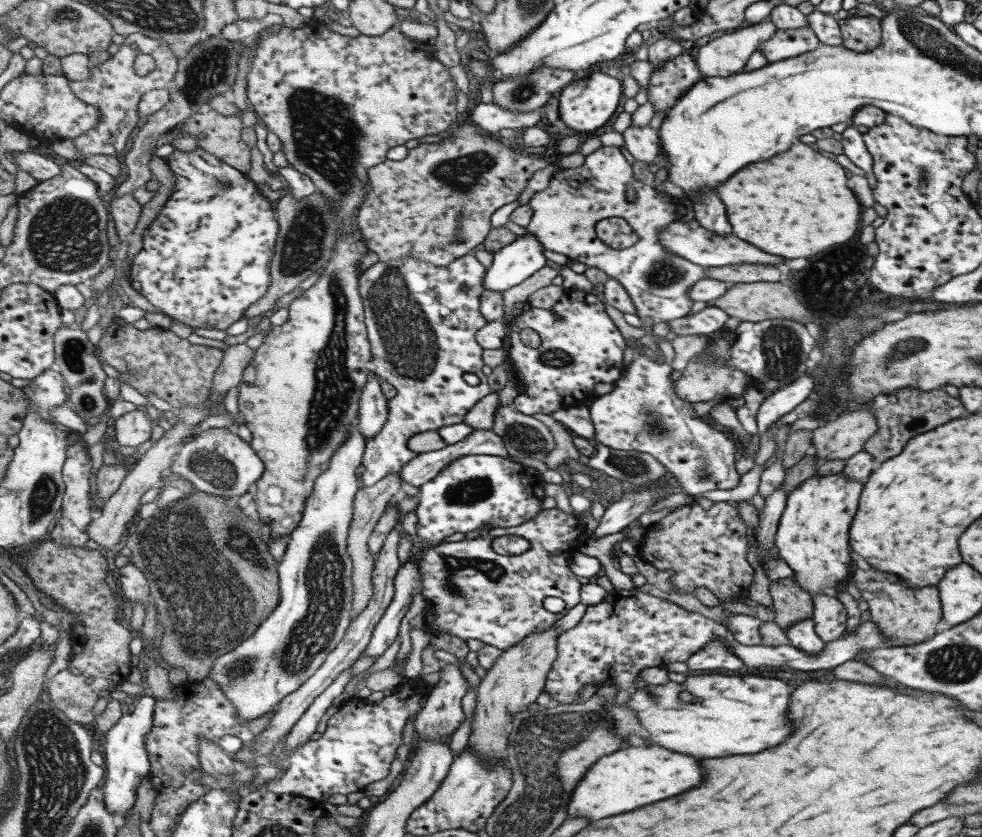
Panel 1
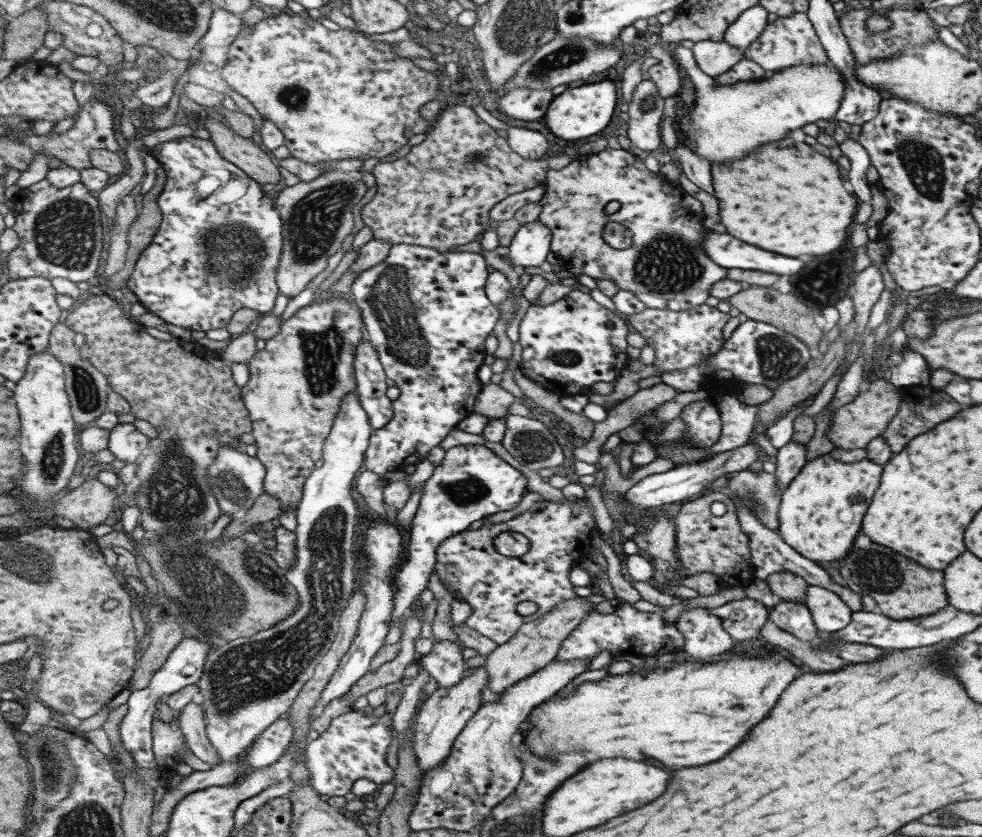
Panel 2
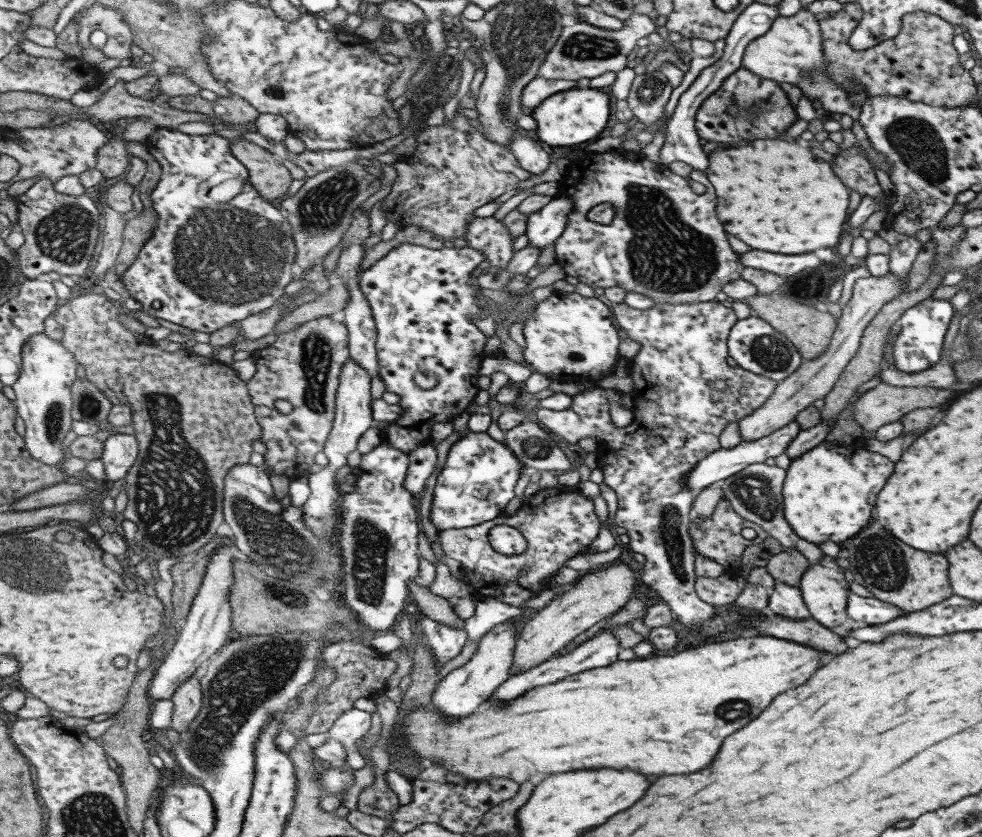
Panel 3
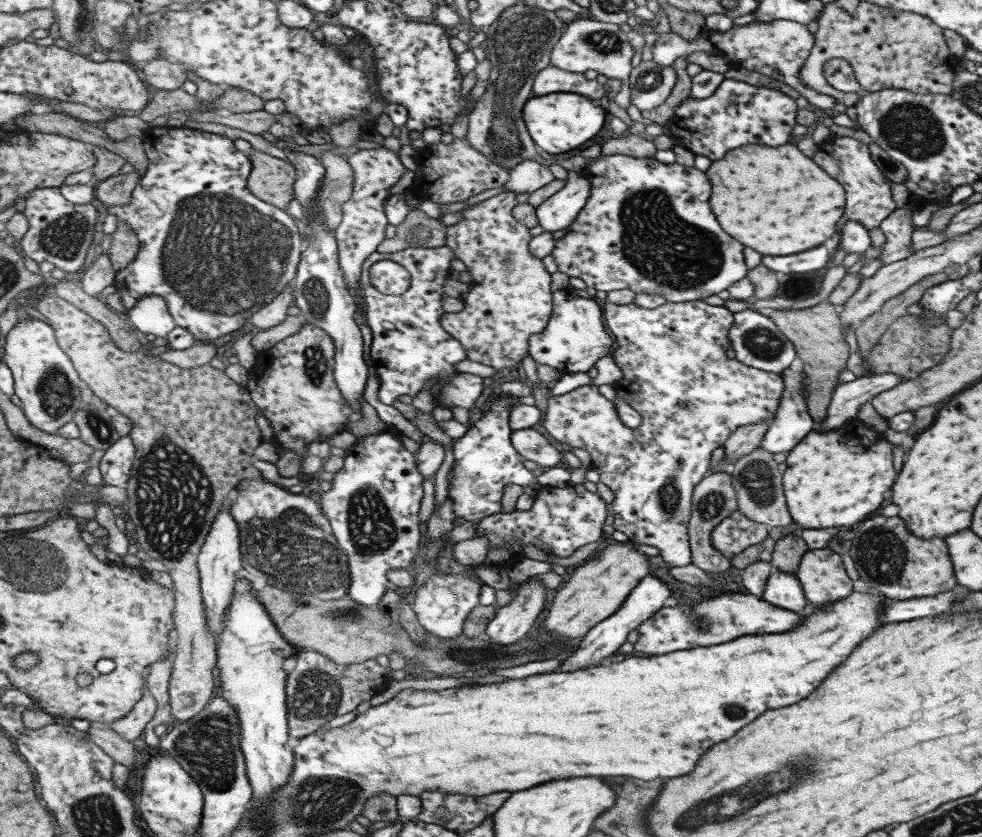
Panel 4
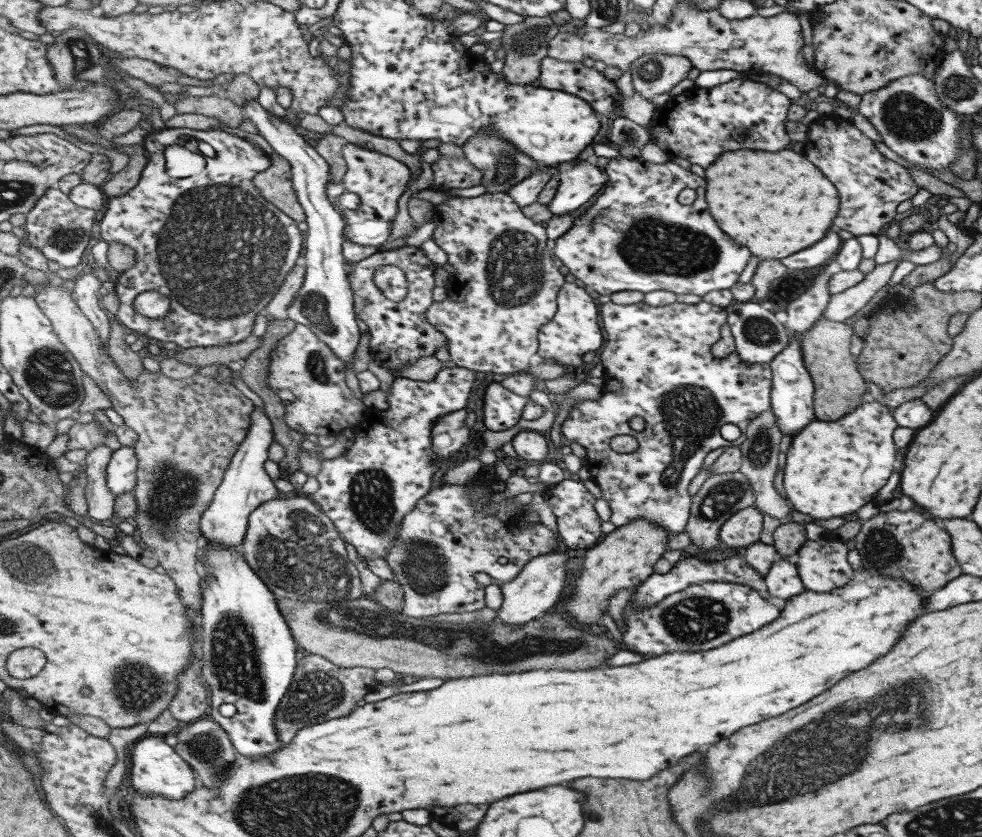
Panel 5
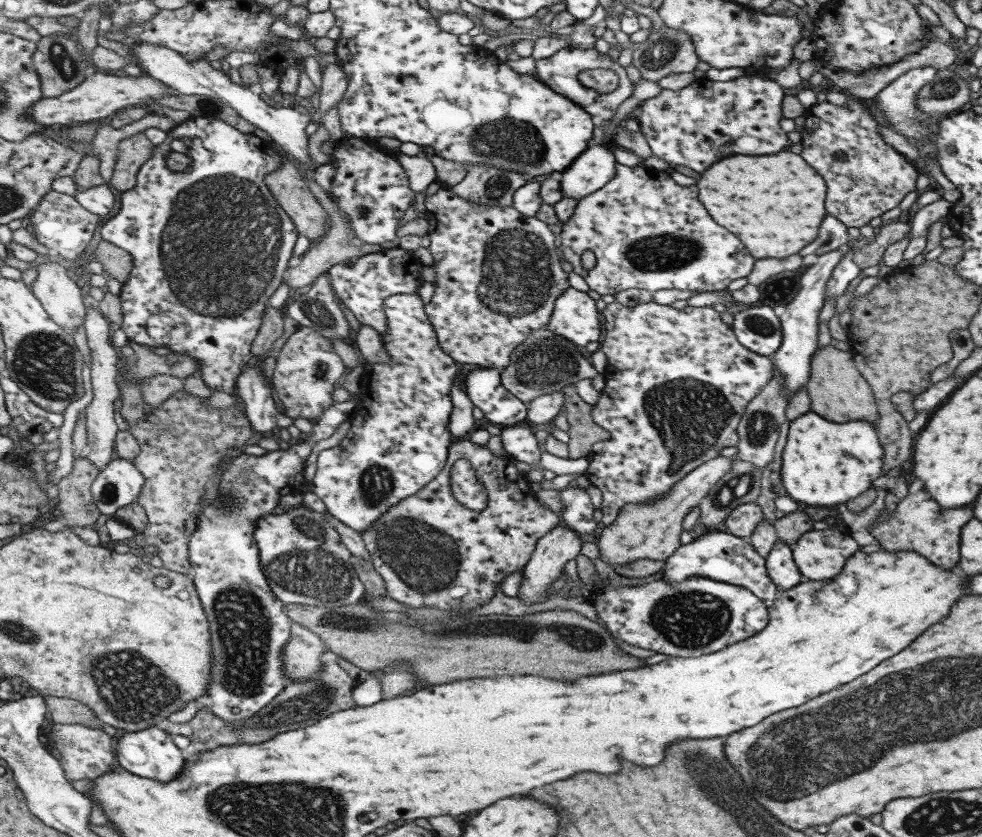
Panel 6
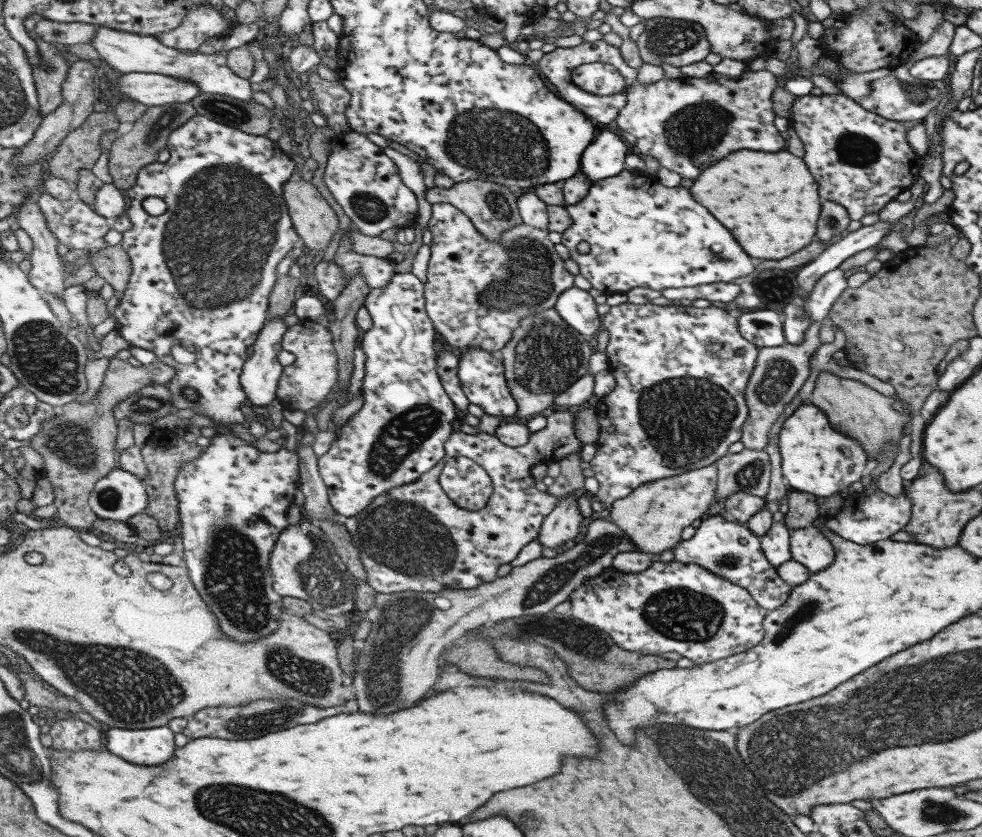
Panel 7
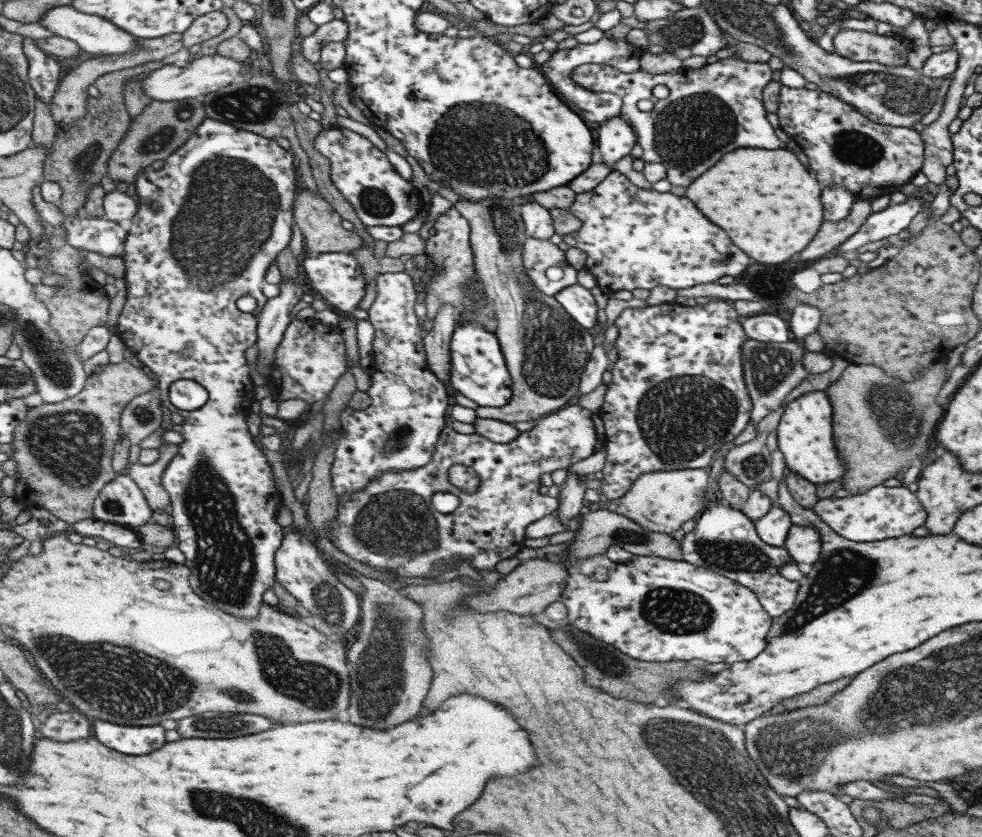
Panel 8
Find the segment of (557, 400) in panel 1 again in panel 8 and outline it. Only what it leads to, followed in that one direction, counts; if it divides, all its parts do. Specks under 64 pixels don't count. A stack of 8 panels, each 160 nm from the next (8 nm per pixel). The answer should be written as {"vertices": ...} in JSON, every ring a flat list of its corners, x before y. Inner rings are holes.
{"vertices":[[575,283,559,290,553,297,577,324,586,329,596,324,597,305,589,289]]}

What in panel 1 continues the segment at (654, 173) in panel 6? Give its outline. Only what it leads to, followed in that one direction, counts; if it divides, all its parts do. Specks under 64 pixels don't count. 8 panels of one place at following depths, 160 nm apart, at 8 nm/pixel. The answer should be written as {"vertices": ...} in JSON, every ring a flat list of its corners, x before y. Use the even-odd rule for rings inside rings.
{"vertices":[[601,145,597,150,584,157,581,166,557,169,550,177,549,185,545,189,533,192,527,203,532,208,532,215,525,230,529,231,541,243,544,250,563,254,568,260,581,262,586,267,598,268,608,278,619,282,635,307,636,314,633,316,633,320,643,317,651,318,653,321,651,326,653,326,681,318,689,312,692,300,688,297,688,290,698,280,705,278,706,272,704,267,670,253,659,244,659,232,676,220,677,202,675,199,645,185,645,182,633,181,631,176,631,165,621,155,619,148],[629,186,635,190,635,199,631,201,625,199,625,190],[609,217,619,217,625,220,638,240,629,248,622,248,621,250,609,248,606,244,603,244,596,237,595,223]]}

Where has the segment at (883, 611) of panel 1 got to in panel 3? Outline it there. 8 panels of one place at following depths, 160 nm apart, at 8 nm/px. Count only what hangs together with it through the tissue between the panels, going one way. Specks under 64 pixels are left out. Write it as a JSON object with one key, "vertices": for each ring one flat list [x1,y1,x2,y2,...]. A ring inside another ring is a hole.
{"vertices":[[879,524,866,525,843,544,853,580,866,588,876,599,888,602,904,614,926,609,949,596,953,591,947,576,948,562,943,554,912,549]]}

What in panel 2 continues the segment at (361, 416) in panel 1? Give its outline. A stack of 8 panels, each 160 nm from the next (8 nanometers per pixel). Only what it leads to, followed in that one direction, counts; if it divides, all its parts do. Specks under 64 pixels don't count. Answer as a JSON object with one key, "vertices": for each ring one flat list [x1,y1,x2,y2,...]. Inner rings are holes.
{"vertices":[[364,337,356,348,353,362,355,396,367,416,370,428,377,430,391,421,392,400,385,396,385,390,388,388,385,384,385,373,371,343]]}

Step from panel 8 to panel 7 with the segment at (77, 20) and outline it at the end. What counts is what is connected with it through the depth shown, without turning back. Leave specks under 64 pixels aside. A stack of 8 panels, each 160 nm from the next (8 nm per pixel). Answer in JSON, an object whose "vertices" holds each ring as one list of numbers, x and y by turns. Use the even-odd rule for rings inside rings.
{"vertices":[[237,24,227,36,222,37,221,50,212,54,193,52,183,54,182,51,163,46,155,37,141,36,130,32,123,32,107,26,99,26,90,44,98,51,113,69,125,74,128,72,146,72,171,75,195,83,200,92,230,96,238,101,253,101,251,98,250,82,233,74,225,64,226,53,233,48,242,47,245,43,255,39,258,27,254,24]]}

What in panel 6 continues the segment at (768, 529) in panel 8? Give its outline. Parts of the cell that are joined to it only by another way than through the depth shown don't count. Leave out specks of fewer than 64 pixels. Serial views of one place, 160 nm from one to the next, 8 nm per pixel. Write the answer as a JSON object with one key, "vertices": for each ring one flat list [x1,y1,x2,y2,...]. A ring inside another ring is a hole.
{"vertices":[[779,540,773,543,764,558,767,576,778,589,788,589,803,580,802,574,795,566,790,547]]}

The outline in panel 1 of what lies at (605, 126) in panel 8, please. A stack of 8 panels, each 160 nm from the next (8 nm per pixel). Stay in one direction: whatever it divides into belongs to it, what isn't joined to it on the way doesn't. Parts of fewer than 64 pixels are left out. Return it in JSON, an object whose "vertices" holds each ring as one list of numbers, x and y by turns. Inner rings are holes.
{"vertices":[[529,231,515,237,492,254,493,260,485,271,482,287,502,293,523,282,545,266,543,250,541,243]]}

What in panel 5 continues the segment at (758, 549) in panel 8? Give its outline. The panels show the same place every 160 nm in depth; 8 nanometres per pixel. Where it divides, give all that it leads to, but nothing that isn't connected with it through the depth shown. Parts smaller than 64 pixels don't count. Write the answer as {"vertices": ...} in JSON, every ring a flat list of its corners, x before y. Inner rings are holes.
{"vertices":[[741,552,731,557,725,557,715,561,699,560,693,555,687,555,687,558,676,561,671,570,668,570,664,575,651,573,641,585,637,587,635,593,631,596,631,601,634,602,634,607,648,607,659,602,667,595,679,592,690,584,699,582,728,582,738,585,745,584,745,582,761,582,763,577,755,569,750,567,749,563,745,562]]}

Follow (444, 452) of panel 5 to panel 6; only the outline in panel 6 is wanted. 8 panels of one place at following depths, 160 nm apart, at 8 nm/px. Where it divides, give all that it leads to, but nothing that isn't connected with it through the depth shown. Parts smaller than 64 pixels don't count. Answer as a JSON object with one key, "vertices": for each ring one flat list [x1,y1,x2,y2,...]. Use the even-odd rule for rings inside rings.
{"vertices":[[451,384,450,401,452,402,451,414,447,424,451,442,468,438,467,432,474,430,475,420,471,409,472,402,455,384]]}

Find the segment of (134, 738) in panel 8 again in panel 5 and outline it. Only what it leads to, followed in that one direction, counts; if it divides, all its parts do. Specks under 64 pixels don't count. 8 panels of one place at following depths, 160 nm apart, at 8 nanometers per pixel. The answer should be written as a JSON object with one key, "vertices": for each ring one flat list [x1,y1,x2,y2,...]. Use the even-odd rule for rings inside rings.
{"vertices":[[147,734,141,737,129,750,129,760,131,760,131,768,129,768,129,776,131,777,131,784,135,791,144,797,163,797,166,799,173,799,176,801,182,800,197,786,195,780,195,772,182,759,174,747,165,743,162,736]]}

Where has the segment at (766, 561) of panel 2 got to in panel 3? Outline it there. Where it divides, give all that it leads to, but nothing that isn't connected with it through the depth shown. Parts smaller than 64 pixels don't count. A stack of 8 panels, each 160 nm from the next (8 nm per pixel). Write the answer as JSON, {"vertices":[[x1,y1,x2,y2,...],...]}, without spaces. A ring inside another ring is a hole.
{"vertices":[[850,591,847,595,846,613,848,618,853,620,853,624,885,624,895,620,904,614,896,606,889,605,888,602,880,601,873,597,861,597]]}

